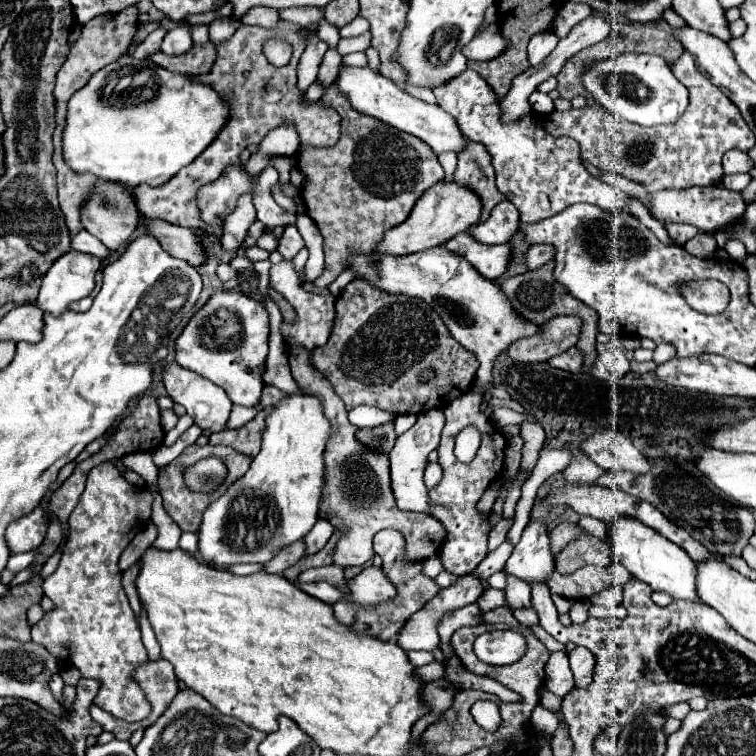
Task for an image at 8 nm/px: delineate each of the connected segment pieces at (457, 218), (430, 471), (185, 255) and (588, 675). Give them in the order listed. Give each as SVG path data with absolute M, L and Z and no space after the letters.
M439 182L431 188L427 188L419 200L415 202L411 214L405 222L391 228L385 234L385 240L377 246L377 254L413 254L419 250L427 250L433 246L443 244L451 236L465 232L471 228L481 216L481 198L467 186L461 186L457 182Z
M429 464L425 470L425 486L433 490L441 482L441 466L439 464Z
M141 216L141 224L145 226L145 232L157 238L163 250L167 250L171 256L187 260L193 266L199 266L205 262L207 256L201 256L201 252L197 252L197 240L193 240L195 230L169 224L165 220L149 220L143 216Z
M577 646L571 654L569 654L569 662L571 662L571 670L575 674L575 686L579 688L587 688L593 678L593 668L595 668L595 656L583 648Z

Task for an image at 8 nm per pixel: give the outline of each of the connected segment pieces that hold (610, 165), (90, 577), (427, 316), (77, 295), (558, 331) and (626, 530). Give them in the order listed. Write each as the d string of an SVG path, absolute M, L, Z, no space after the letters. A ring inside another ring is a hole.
M685 52L671 70L675 78L689 88L689 106L675 124L645 128L605 112L601 106L585 106L581 110L571 108L565 112L551 112L545 120L545 130L549 134L577 140L581 160L597 166L599 170L637 180L641 184L655 180L655 192L717 184L723 178L723 154L733 148L749 152L755 146L755 136L737 106L717 86L713 86L705 74L699 72L689 52Z
M103 462L95 466L87 476L87 486L79 498L79 504L69 516L69 540L63 548L63 556L59 560L57 570L43 582L43 592L49 600L53 600L55 608L49 610L35 626L31 626L31 640L35 644L41 644L49 650L53 658L59 660L59 664L75 666L83 678L97 678L101 682L97 698L93 700L95 706L111 712L115 718L137 722L151 714L151 704L137 684L135 672L141 664L147 664L147 650L141 642L141 632L135 620L135 614L129 606L129 600L125 596L125 590L121 586L121 570L119 570L119 556L127 548L127 544L133 540L133 536L149 522L151 518L151 504L153 494L149 492L149 504L143 500L145 490L139 486L133 486L125 480L123 472L113 462Z
M353 280L339 294L335 310L337 316L329 342L321 348L315 348L311 358L315 368L333 384L347 410L367 404L391 414L421 414L433 408L445 408L449 400L455 400L471 390L473 376L479 368L475 354L463 348L451 336L441 316L435 314L425 302L415 298L411 300L409 296L391 296L375 290L365 280ZM425 370L433 372L427 382L421 380L421 372Z
M71 250L65 256L61 256L59 260L55 260L55 264L49 268L49 272L43 276L43 284L39 290L39 298L37 298L37 306L43 312L49 312L53 316L61 316L65 310L69 310L69 304L79 302L81 298L89 296L93 286L95 286L95 272L99 270L101 260L97 260L95 256Z
M575 316L551 318L537 334L521 338L509 346L509 356L521 362L547 362L577 344L581 320Z
M623 516L611 524L611 542L613 550L619 558L619 562L631 572L631 576L639 578L641 582L649 584L653 590L663 590L671 594L677 600L693 600L699 602L699 596L695 592L695 562L689 558L689 554L667 540L665 536L657 534L653 528Z

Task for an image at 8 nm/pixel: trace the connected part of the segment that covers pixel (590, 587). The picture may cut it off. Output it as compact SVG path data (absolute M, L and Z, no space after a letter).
M585 566L577 570L573 576L563 576L555 572L549 580L547 586L551 594L559 594L569 600L585 600L591 594L603 592L609 588L609 570L607 568L597 568L597 566Z

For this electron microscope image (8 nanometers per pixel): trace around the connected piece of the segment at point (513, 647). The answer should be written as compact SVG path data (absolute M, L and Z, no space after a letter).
M491 630L475 640L475 654L479 660L503 666L513 664L525 654L525 638L513 630Z

